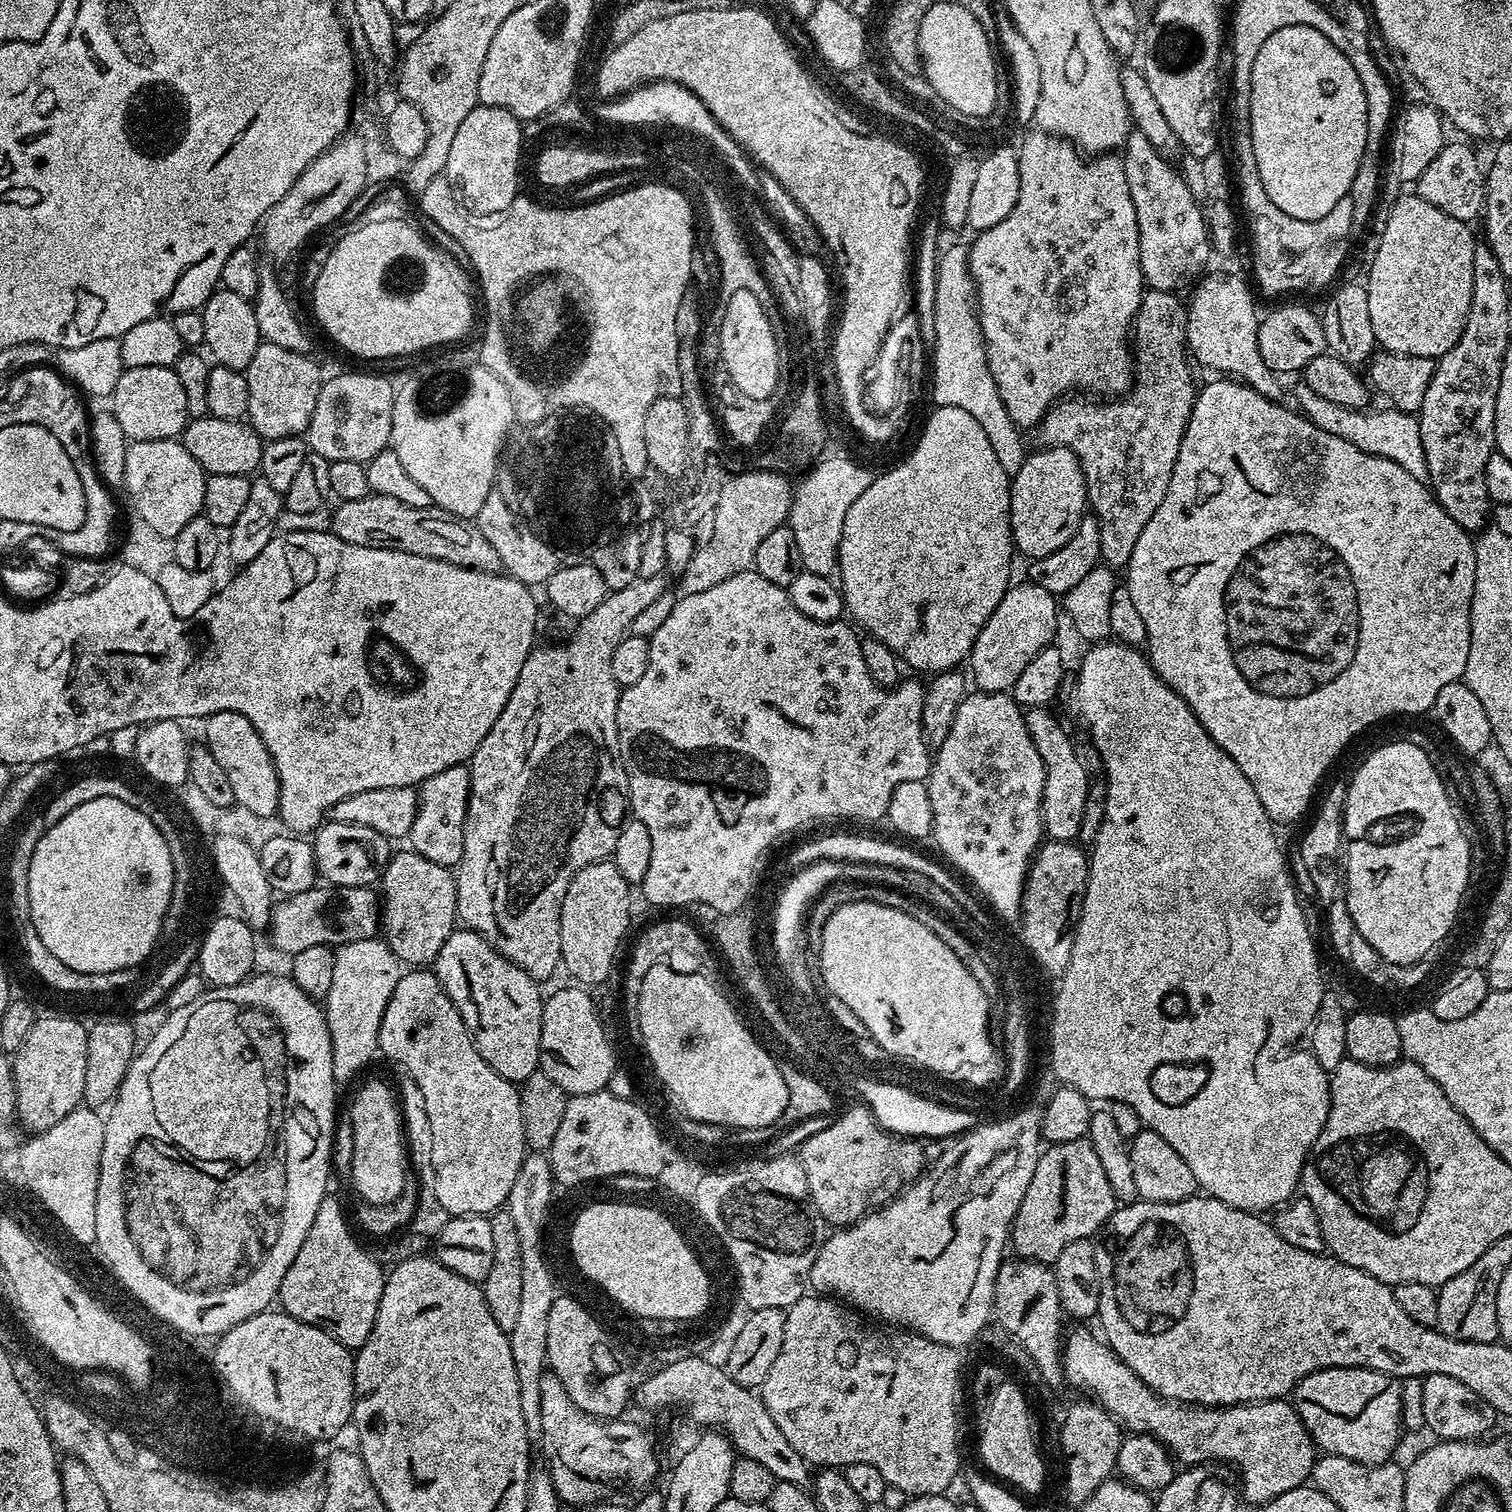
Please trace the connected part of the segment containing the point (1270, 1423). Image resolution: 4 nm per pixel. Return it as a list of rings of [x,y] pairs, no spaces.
[[[1076,1326],[1072,1333],[1067,1333],[1062,1344],[1064,1361],[1064,1379],[1076,1388],[1085,1388],[1087,1395],[1101,1404],[1125,1433],[1141,1432],[1160,1440],[1181,1465],[1211,1464],[1223,1462],[1238,1473],[1238,1487],[1245,1501],[1259,1506],[1286,1494],[1295,1488],[1305,1487],[1312,1475],[1312,1466],[1318,1459],[1318,1449],[1312,1442],[1312,1435],[1298,1418],[1295,1408],[1287,1399],[1263,1400],[1257,1404],[1235,1404],[1233,1408],[1201,1408],[1177,1404],[1164,1400],[1152,1392],[1148,1386],[1112,1353],[1112,1349],[1099,1335],[1087,1332],[1084,1326]]]

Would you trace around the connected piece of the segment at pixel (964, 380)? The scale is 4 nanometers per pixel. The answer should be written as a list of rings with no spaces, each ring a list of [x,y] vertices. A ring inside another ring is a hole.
[[[952,244],[939,253],[936,266],[937,290],[934,297],[934,334],[935,343],[930,348],[930,378],[932,374],[932,404],[937,408],[942,406],[958,406],[958,410],[966,410],[966,414],[978,421],[978,426],[990,438],[990,446],[994,446],[994,455],[1002,470],[1006,470],[1009,478],[1016,476],[1022,470],[1022,462],[1026,455],[1021,429],[1006,414],[1006,408],[998,394],[998,388],[988,369],[988,359],[984,349],[984,339],[980,333],[980,318],[976,311],[976,297],[972,276],[968,272],[968,248],[965,245]]]

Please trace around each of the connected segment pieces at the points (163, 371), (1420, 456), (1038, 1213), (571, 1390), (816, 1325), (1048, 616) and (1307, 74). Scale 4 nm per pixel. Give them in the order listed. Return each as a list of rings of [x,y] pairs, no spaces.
[[[138,366],[125,368],[118,378],[110,397],[110,411],[129,441],[175,440],[183,433],[190,419],[186,406],[186,394],[182,382],[178,382],[175,367]]]
[[[1302,382],[1296,384],[1294,388],[1294,398],[1298,404],[1296,406],[1320,430],[1350,442],[1368,454],[1375,454],[1396,462],[1398,466],[1402,466],[1420,481],[1427,479],[1428,471],[1426,470],[1425,450],[1422,447],[1420,422],[1413,413],[1400,412],[1393,408],[1372,412],[1373,410],[1357,410],[1340,406],[1336,402],[1329,402],[1326,398],[1317,396],[1310,386]]]
[[[1087,1138],[1052,1142],[1041,1151],[1034,1178],[1026,1186],[1026,1198],[1018,1210],[1010,1233],[1010,1248],[1021,1260],[1055,1265],[1058,1254],[1070,1242],[1086,1240],[1096,1235],[1115,1214],[1118,1201],[1110,1182],[1094,1154],[1094,1146]]]
[[[556,1298],[554,1306],[550,1306],[546,1346],[547,1367],[554,1374],[558,1374],[558,1378],[562,1378],[562,1386],[566,1386],[566,1394],[570,1394],[574,1406],[600,1420],[611,1420],[625,1415],[624,1407],[627,1406],[628,1399],[631,1396],[633,1399],[634,1396],[634,1380],[632,1384],[627,1370],[620,1365],[621,1357],[617,1349],[604,1342],[600,1329],[596,1328],[596,1324],[588,1319],[581,1308],[569,1303],[569,1300]]]
[[[806,1294],[797,1304],[787,1309],[787,1314],[786,1338],[782,1341],[782,1351],[778,1353],[770,1374],[766,1374],[766,1382],[758,1389],[758,1395],[763,1400],[766,1410],[770,1410],[770,1418],[774,1418],[774,1423],[778,1430],[782,1430],[786,1442],[790,1442],[790,1446],[794,1446],[794,1450],[798,1450],[798,1454],[802,1454],[802,1458],[812,1466],[843,1469],[846,1464],[867,1462],[879,1470],[882,1478],[886,1478],[889,1488],[906,1490],[909,1498],[945,1495],[949,1491],[947,1488],[958,1480],[958,1473],[961,1471],[960,1436],[956,1433],[956,1395],[960,1392],[961,1353],[942,1342],[934,1342],[911,1330],[889,1330],[887,1327],[877,1326],[851,1307],[819,1294]]]
[[[1031,582],[1023,583],[1013,583],[1009,587],[1002,602],[998,602],[998,610],[990,614],[990,622],[982,626],[982,634],[978,634],[978,642],[974,642],[972,647],[970,680],[981,692],[1011,693],[1022,670],[1026,670],[1026,666],[1034,662],[1037,654],[1055,641],[1052,639],[1056,636],[1057,597],[1042,590],[1042,586]]]
[[[1282,26],[1258,50],[1250,74],[1250,134],[1262,186],[1281,217],[1313,220],[1349,195],[1366,150],[1366,94],[1346,54],[1310,26]]]

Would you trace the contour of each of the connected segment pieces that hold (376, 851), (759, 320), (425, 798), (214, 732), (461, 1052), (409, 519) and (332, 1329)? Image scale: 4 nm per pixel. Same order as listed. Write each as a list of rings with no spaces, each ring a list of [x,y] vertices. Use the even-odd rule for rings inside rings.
[[[334,819],[321,823],[315,829],[310,843],[319,879],[337,888],[367,888],[375,885],[375,880],[377,883],[383,877],[384,868],[394,855],[393,849],[388,849],[388,837],[378,834],[378,830]]]
[[[738,290],[730,294],[728,301],[722,304],[724,313],[720,316],[720,356],[724,359],[724,368],[728,371],[727,379],[742,394],[750,394],[750,398],[766,398],[774,394],[778,386],[779,368],[782,363],[780,348],[776,344],[776,331],[774,322],[766,316],[758,298],[747,290]]]
[[[464,764],[426,778],[418,785],[420,805],[406,837],[411,851],[443,868],[452,868],[462,858],[462,838],[466,826],[466,810],[470,798],[470,774]]]
[[[219,712],[207,717],[203,721],[206,747],[212,752],[213,757],[226,772],[230,780],[233,798],[237,805],[244,807],[252,816],[272,816],[277,815],[280,807],[280,784],[278,774],[274,770],[274,762],[270,758],[266,746],[262,746],[262,738],[258,738],[258,730],[250,726],[250,718],[242,718],[242,714],[233,712]]]
[[[408,970],[401,975],[398,986],[394,986],[394,994],[386,1006],[386,1014],[382,1014],[379,1051],[385,1057],[395,1056],[398,1060],[404,1060],[405,1064],[409,1064],[408,1068],[412,1070],[413,1075],[420,1081],[420,1086],[424,1089],[424,1096],[428,1101],[428,1112],[432,1119],[432,1132],[435,1133],[435,1162],[436,1170],[439,1172],[437,1192],[440,1194],[440,1200],[443,1201],[442,1206],[447,1210],[449,1217],[488,1216],[497,1210],[503,1209],[508,1203],[508,1195],[514,1186],[514,1178],[518,1178],[518,1170],[522,1166],[526,1155],[520,1093],[513,1081],[502,1078],[484,1061],[482,1054],[476,1049],[476,1043],[472,1041],[472,1035],[466,1026],[466,1022],[462,1022],[462,1014],[458,1014],[454,1002],[446,995],[444,987],[441,986],[438,978],[431,971]]]
[[[369,494],[366,498],[354,498],[353,500],[341,500],[331,509],[332,527],[330,531],[342,542],[350,542],[354,546],[370,546],[371,548],[389,548],[390,550],[402,550],[402,554],[418,554],[418,558],[434,558],[442,562],[450,562],[459,568],[473,568],[479,572],[501,571],[498,562],[498,554],[486,542],[482,530],[476,528],[475,523],[467,519],[445,514],[441,508],[435,506],[430,508],[411,508],[398,498],[386,498]]]
[[[325,1198],[322,1206],[318,1206],[318,1214],[314,1214],[314,1226],[310,1226],[310,1234],[306,1234],[298,1254],[294,1254],[294,1262],[290,1262],[290,1270],[286,1270],[286,1278],[282,1278],[278,1304],[295,1320],[301,1320],[303,1324],[330,1334],[330,1338],[337,1340],[343,1348],[358,1350],[374,1330],[386,1272],[385,1269],[380,1269],[379,1262],[352,1237],[339,1202],[332,1199]]]

